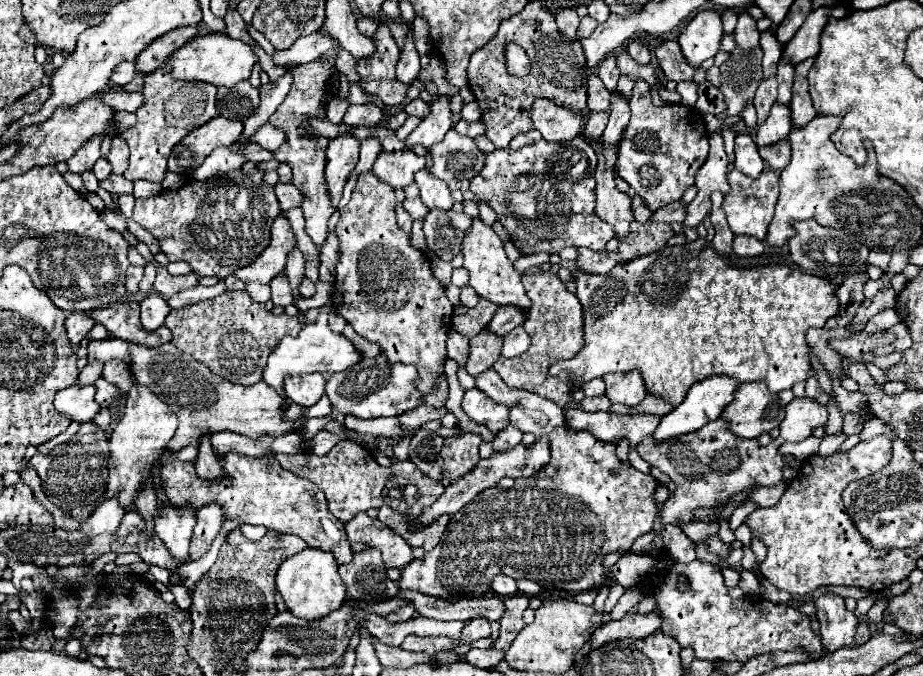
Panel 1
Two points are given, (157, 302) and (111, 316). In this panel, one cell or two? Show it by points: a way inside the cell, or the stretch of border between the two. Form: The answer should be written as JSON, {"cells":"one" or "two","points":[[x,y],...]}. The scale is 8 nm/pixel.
{"cells":"two","points":[[139,300],[140,321],[142,327],[145,328],[146,331],[152,332],[157,331],[157,328],[160,328],[164,325]]}

